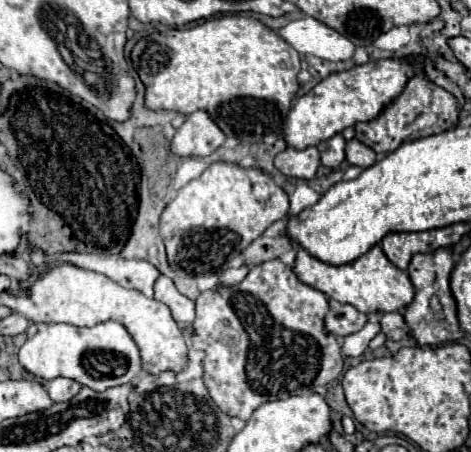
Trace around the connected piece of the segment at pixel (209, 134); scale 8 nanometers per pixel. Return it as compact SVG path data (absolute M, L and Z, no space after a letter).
M195 111L177 129L171 151L179 157L207 157L225 143L227 135L207 111Z

